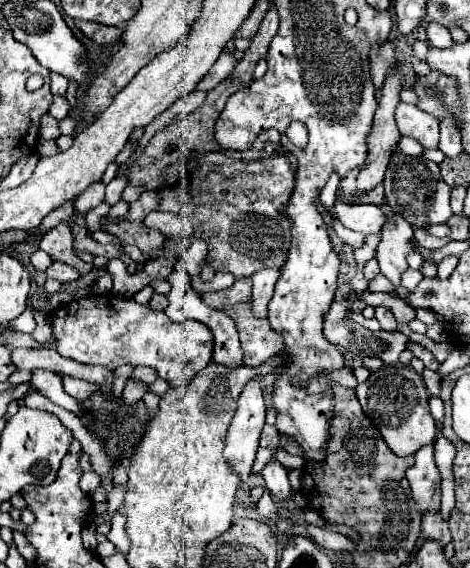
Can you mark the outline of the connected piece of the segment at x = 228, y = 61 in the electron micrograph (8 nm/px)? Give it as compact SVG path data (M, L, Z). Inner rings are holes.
M220 54L220 58L214 62L214 66L210 68L210 72L206 74L206 78L202 80L202 84L198 84L198 90L212 90L216 88L218 84L222 84L224 78L228 78L234 68L236 68L238 60L232 56L232 54Z

